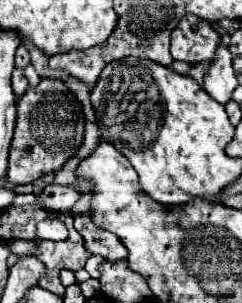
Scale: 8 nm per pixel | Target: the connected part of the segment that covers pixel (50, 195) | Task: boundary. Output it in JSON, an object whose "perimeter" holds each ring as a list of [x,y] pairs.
{"perimeter":[[[47,185],[39,195],[37,195],[37,203],[49,211],[69,211],[75,201],[79,199],[77,189],[73,187],[63,187],[63,185]]]}

